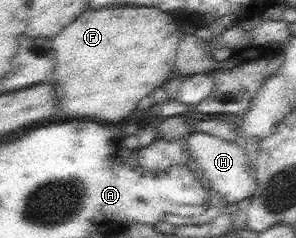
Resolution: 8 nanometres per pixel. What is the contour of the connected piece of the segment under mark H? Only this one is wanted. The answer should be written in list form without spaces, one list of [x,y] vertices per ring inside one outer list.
[[[199,131],[191,133],[188,137],[189,152],[211,182],[213,189],[221,194],[227,204],[240,206],[248,203],[257,190],[257,178],[254,168],[249,168],[249,160],[245,153],[246,146],[241,142],[227,141],[225,136],[217,137]]]

